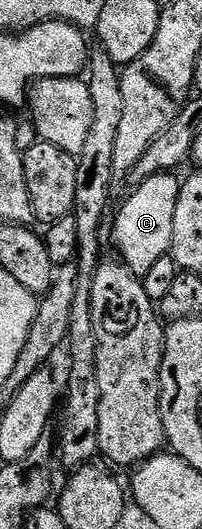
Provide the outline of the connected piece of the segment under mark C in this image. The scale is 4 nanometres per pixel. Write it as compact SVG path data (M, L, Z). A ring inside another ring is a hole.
M170 171L153 174L153 178L145 178L134 185L131 197L119 208L119 213L115 216L115 248L118 259L122 260L136 276L142 278L144 274L162 256L168 255L173 242L173 214L177 214L177 198L179 197L180 177Z

